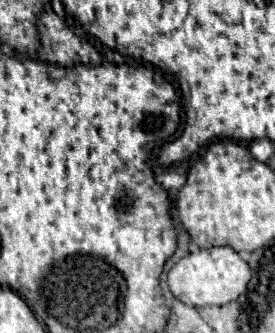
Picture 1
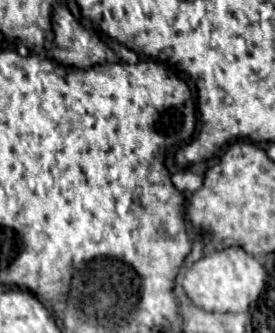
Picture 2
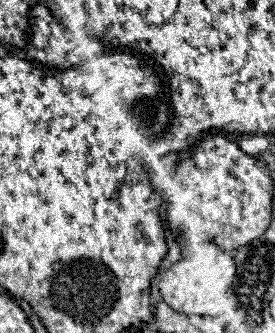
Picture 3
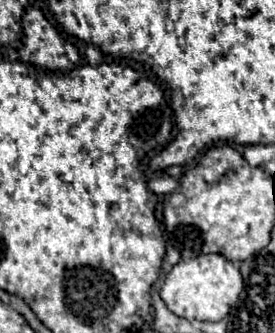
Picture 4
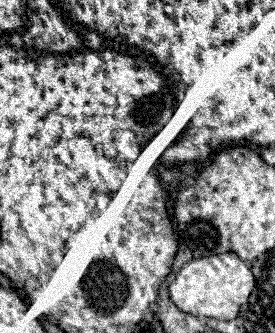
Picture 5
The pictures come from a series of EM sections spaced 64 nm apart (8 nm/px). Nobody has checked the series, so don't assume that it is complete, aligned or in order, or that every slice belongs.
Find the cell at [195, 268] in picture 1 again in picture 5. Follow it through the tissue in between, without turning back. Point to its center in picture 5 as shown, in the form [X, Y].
[214, 287]

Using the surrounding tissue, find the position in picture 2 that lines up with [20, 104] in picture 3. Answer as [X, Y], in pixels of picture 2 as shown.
[42, 103]

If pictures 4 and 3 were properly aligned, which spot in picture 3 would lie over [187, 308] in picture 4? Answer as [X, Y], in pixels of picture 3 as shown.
[184, 306]

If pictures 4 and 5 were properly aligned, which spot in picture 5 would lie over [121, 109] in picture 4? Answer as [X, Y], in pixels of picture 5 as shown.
[124, 96]

